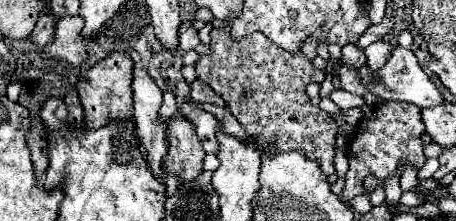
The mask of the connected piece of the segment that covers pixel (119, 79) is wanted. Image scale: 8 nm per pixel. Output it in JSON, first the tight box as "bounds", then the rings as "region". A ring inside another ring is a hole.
{"bounds":[77,51,133,129],"region":[[[113,51],[109,57],[105,57],[97,65],[93,65],[89,71],[79,75],[77,91],[85,109],[85,127],[97,129],[97,127],[107,125],[113,119],[133,117],[131,79],[133,79],[133,59],[121,51]]]}

